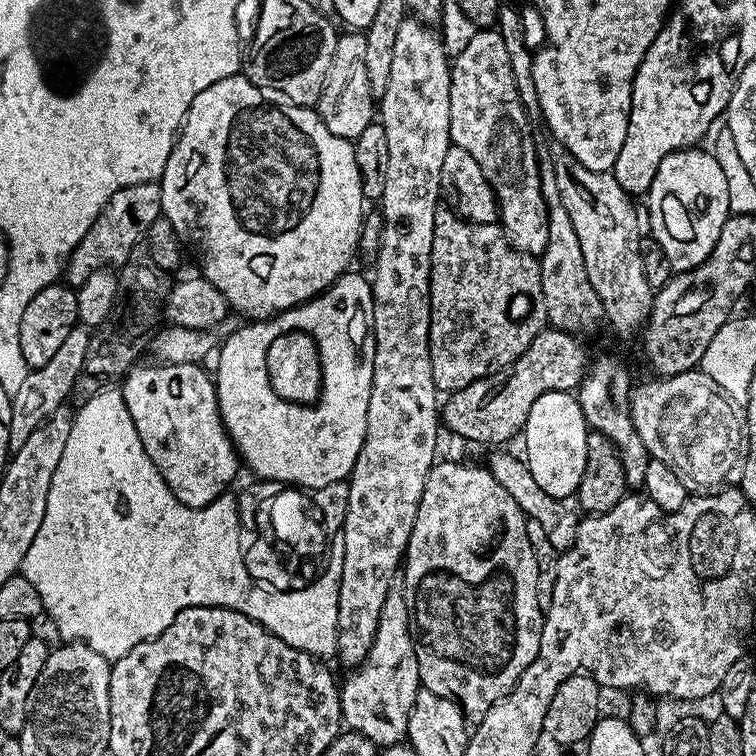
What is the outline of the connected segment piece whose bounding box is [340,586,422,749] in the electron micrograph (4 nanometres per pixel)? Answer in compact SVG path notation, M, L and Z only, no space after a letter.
M393 586L388 592L378 630L370 646L370 654L342 680L340 688L340 714L349 729L361 732L381 749L399 744L407 737L410 710L416 695L422 691L416 641L412 638L412 617L403 591Z

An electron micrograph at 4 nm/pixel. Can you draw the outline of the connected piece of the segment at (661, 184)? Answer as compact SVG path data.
M693 146L666 154L656 167L654 182L646 194L646 224L652 227L651 239L656 240L666 258L670 258L673 273L688 272L706 262L730 215L726 174L722 174L722 166L718 166L715 155L702 149Z

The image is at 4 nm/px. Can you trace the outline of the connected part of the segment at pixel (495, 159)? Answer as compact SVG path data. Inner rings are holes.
M477 30L474 38L470 38L466 48L462 50L451 61L452 81L450 82L450 141L455 147L466 150L482 166L482 174L492 183L492 188L496 192L496 203L498 205L498 220L502 225L512 246L519 248L521 252L528 252L534 257L539 257L540 253L546 250L548 241L548 207L542 194L540 185L540 163L536 161L536 141L537 137L532 136L533 125L528 122L528 115L518 98L518 86L514 86L514 70L510 70L510 58L506 55L506 42L502 42L499 31L496 30Z

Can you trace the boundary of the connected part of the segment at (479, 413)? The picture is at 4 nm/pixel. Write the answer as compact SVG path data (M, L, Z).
M551 326L545 327L543 332L538 334L538 338L534 338L534 342L530 342L530 346L524 353L516 359L515 364L507 369L504 381L497 388L492 388L488 392L490 386L488 380L475 380L470 386L466 386L462 390L451 393L447 397L448 400L442 404L442 424L445 429L448 428L456 436L461 436L464 440L469 440L472 444L496 444L492 446L504 446L507 440L512 440L521 435L526 426L526 418L530 418L530 406L534 406L534 402L538 402L538 398L542 398L542 394L547 392L572 392L579 389L580 383L584 381L584 375L588 373L590 367L590 355L584 349L584 344L579 335L562 332L558 328Z

